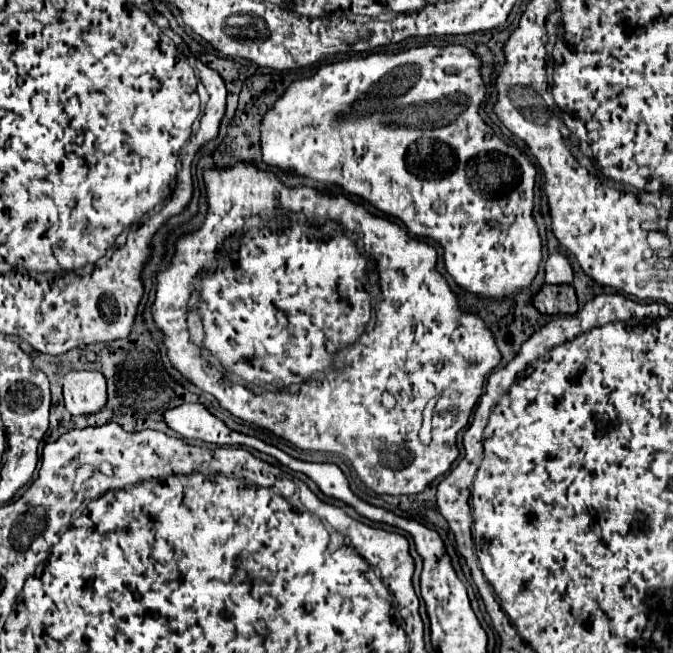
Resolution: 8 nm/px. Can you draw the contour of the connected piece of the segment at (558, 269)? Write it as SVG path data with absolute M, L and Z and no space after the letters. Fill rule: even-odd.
M554 253L546 261L546 283L568 285L574 281L574 271L562 253Z

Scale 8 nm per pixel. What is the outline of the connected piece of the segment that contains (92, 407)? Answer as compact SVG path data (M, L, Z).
M70 371L64 377L64 407L72 415L100 413L108 403L106 379L98 371Z

